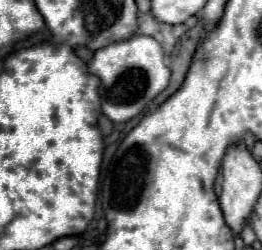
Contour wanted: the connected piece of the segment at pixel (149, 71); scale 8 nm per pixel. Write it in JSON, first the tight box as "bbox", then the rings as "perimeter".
{"bbox":[89,35,171,123],"perimeter":[[[133,35],[127,41],[111,43],[95,51],[89,63],[89,73],[101,79],[99,95],[103,101],[103,113],[113,123],[123,123],[139,115],[145,109],[145,105],[153,101],[169,85],[171,77],[171,71],[163,59],[161,45],[147,35]]]}

